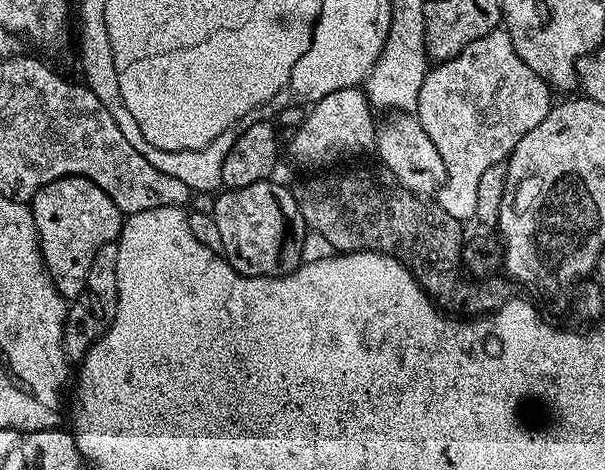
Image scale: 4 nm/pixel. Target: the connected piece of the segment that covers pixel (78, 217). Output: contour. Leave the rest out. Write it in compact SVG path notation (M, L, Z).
M67 175L45 185L30 200L29 206L39 234L43 264L63 298L73 301L87 287L89 269L93 269L97 249L118 240L125 216L105 189L80 175Z

